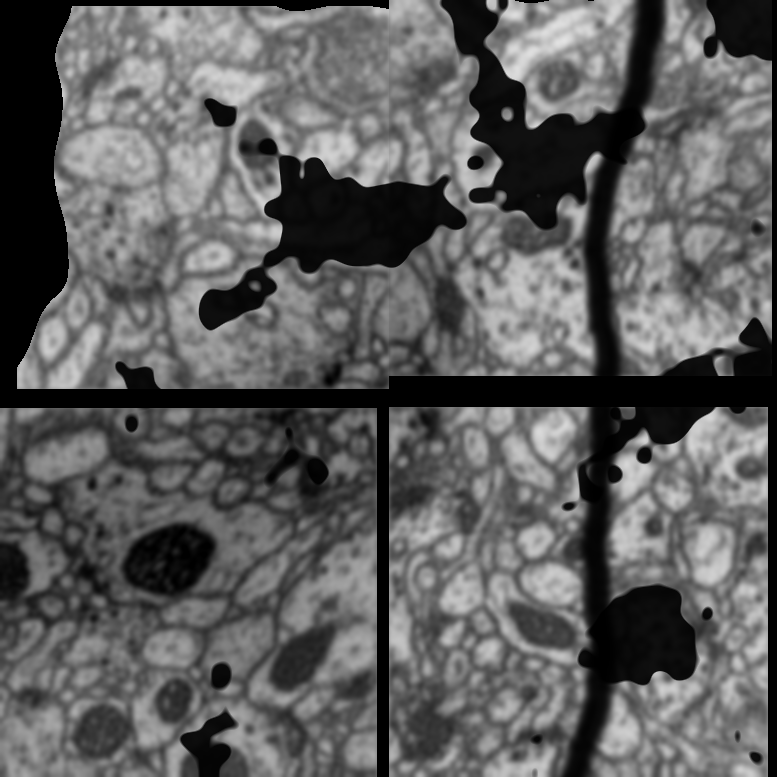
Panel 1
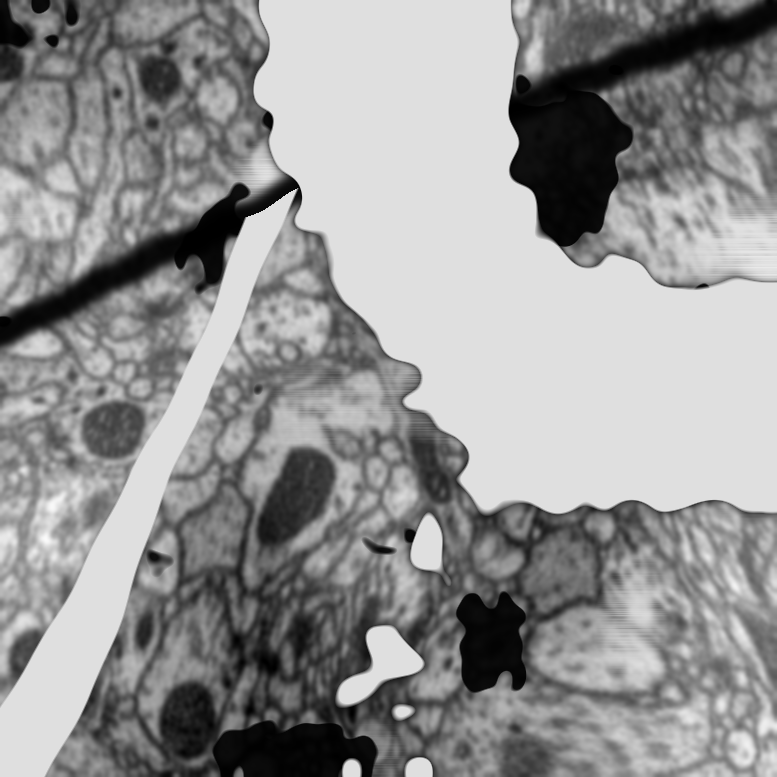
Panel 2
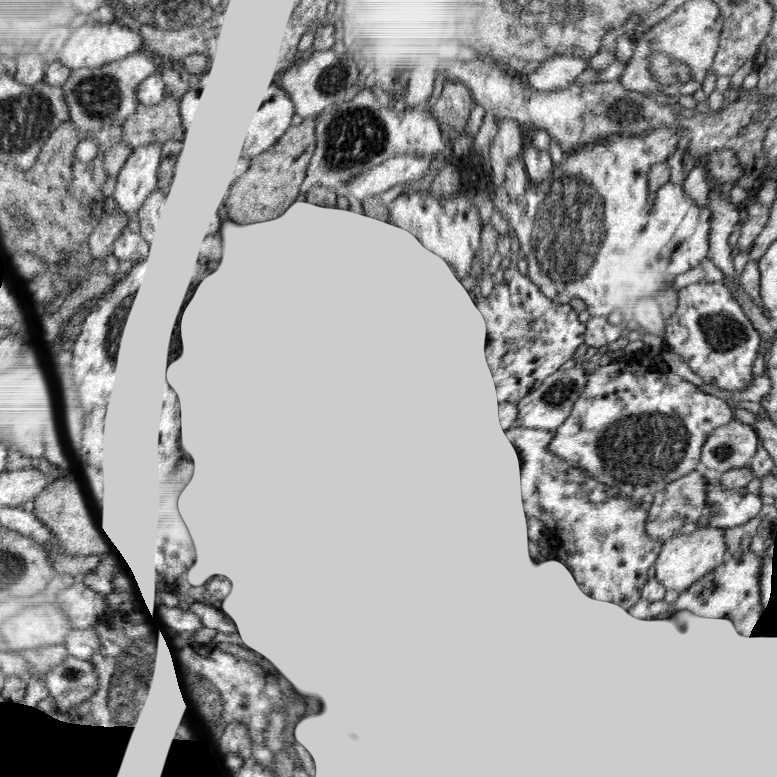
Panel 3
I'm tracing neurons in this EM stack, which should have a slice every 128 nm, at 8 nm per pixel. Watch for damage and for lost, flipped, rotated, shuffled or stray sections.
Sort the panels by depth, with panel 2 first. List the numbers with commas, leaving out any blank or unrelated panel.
2, 1, 3

